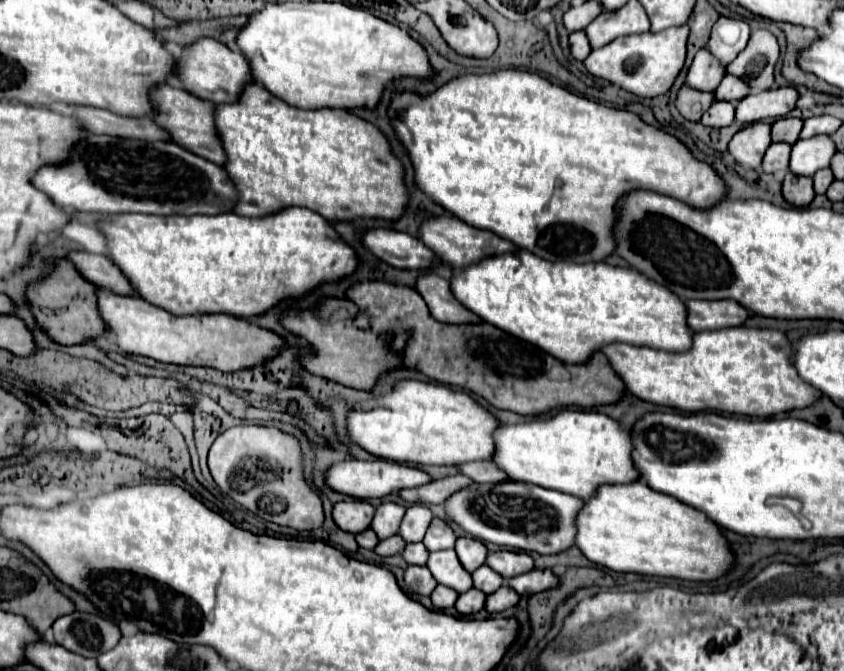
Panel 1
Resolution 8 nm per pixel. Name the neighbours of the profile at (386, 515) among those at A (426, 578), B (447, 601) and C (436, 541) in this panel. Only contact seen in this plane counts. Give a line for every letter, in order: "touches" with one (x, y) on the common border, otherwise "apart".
A: apart
B: apart
C: apart

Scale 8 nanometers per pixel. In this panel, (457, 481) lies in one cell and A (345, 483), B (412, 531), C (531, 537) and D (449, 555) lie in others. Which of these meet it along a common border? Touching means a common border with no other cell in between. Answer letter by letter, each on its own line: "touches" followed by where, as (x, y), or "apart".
A: touches (413, 486)
B: touches (420, 503)
C: touches (454, 492)
D: apart

